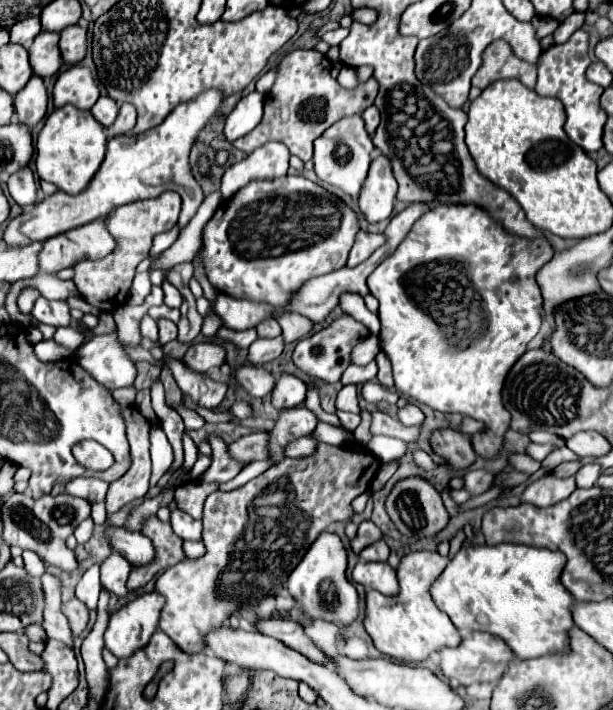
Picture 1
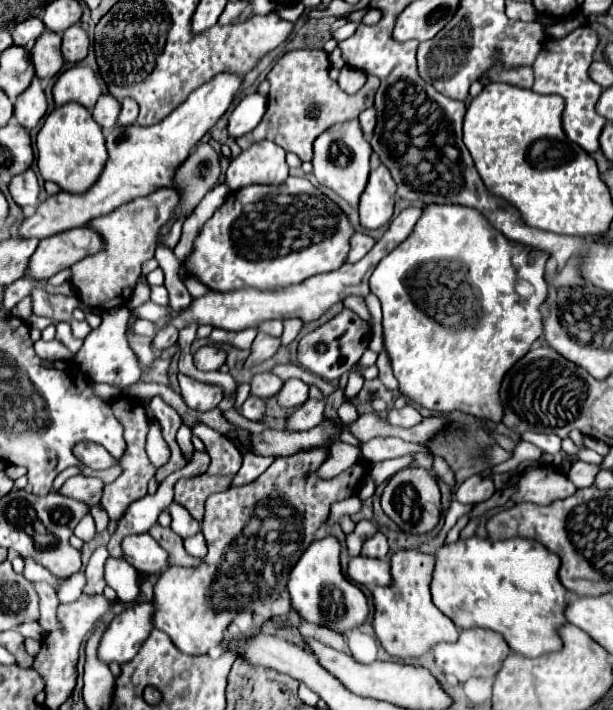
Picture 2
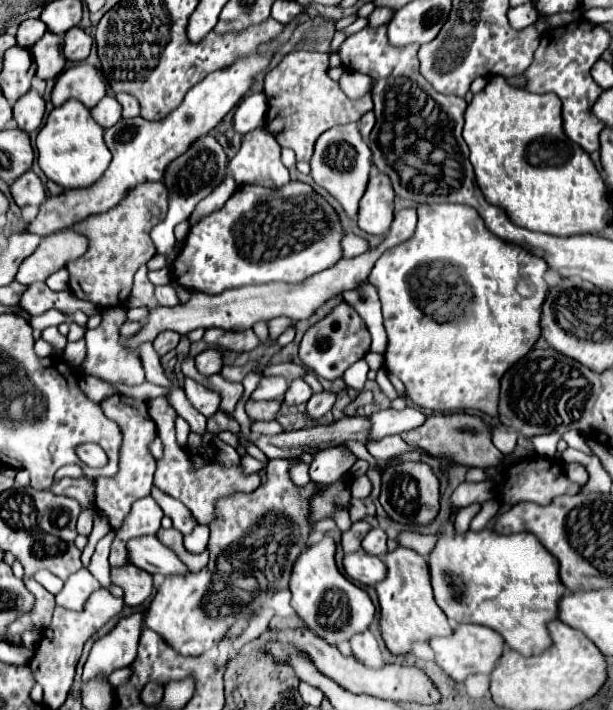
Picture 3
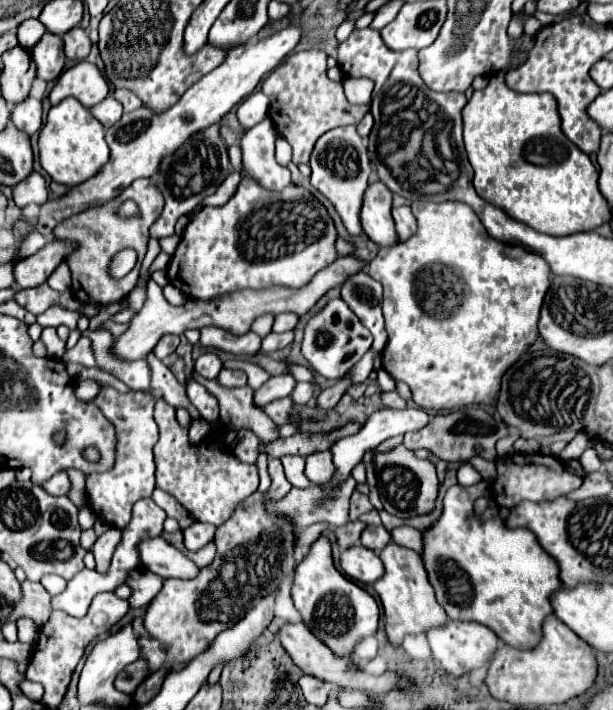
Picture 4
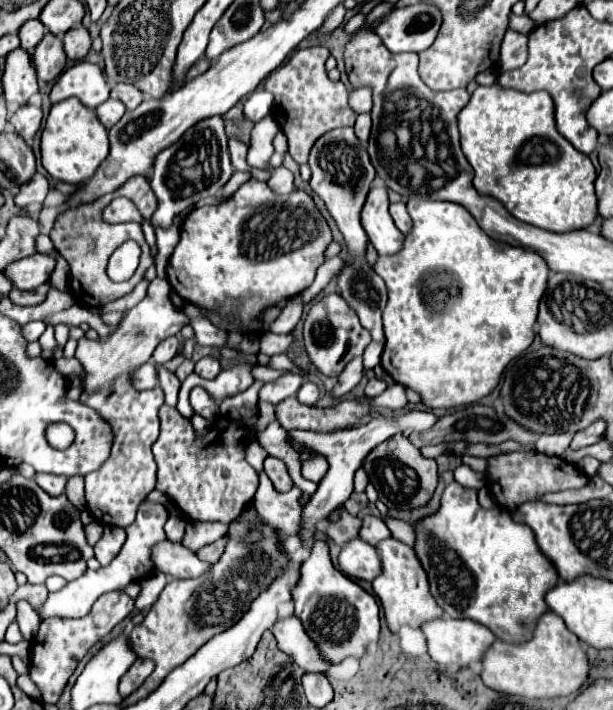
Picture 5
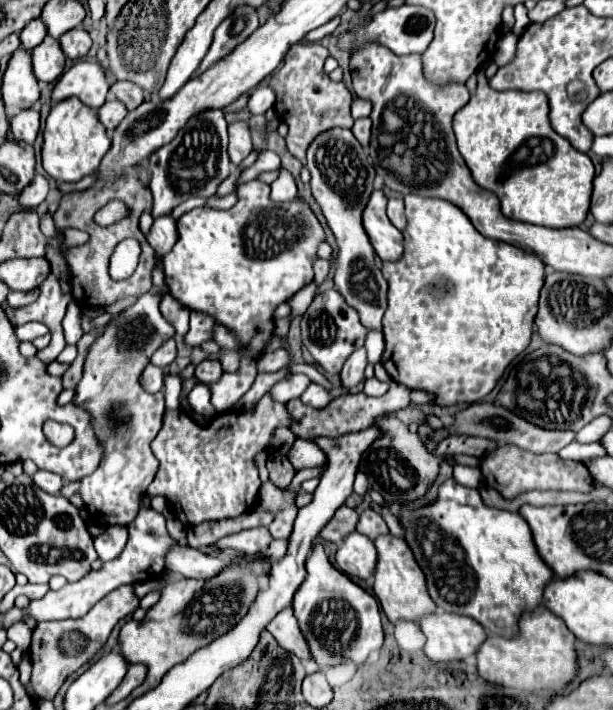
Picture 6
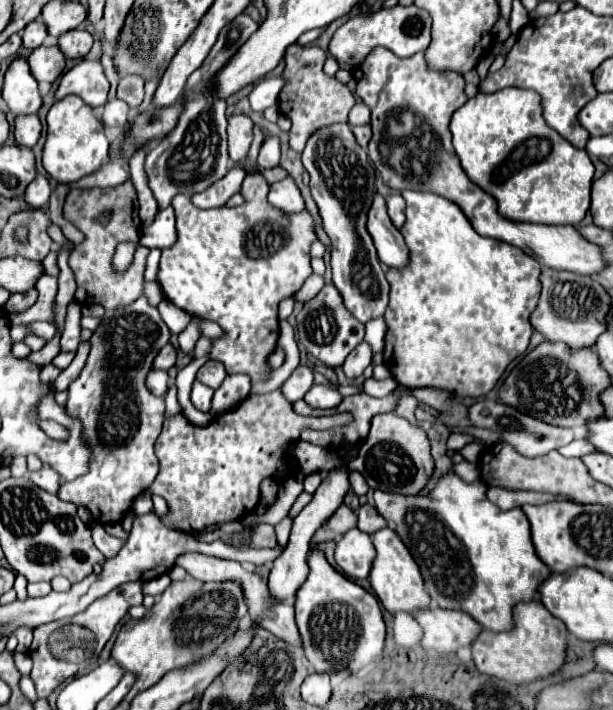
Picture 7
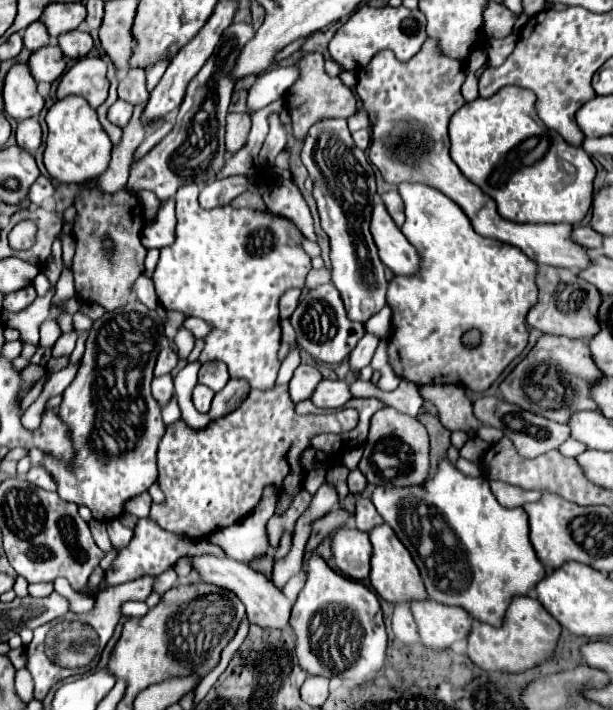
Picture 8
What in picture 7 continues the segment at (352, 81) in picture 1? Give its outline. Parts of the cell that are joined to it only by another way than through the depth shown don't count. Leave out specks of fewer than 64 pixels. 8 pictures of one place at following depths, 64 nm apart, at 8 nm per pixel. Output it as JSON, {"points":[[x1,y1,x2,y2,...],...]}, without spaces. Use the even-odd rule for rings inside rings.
{"points":[[356,104,356,108,352,110,352,116,350,116,350,124,352,126,360,126,360,124,368,124,368,108,364,104]]}

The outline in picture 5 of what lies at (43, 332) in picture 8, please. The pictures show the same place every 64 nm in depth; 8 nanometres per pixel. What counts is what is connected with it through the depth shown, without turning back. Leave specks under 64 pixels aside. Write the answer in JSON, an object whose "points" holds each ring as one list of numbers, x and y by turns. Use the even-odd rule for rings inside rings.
{"points":[[28,322,26,326,22,326,22,334,24,334,24,338,26,338,28,342,38,340,44,330,46,330,46,324,44,324,44,322]]}

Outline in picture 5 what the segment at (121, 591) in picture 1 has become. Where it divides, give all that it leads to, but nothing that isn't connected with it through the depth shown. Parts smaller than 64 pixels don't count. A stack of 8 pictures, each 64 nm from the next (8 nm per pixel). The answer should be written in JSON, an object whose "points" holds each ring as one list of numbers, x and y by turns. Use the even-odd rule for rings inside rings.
{"points":[[156,574,156,576,152,576,152,580,142,580,140,584,142,584,142,592,140,592,140,596,136,598,136,608,140,610,140,612,146,612,152,604,154,604,154,600,160,596,160,592,162,592,162,588,166,586,166,576,164,574]]}

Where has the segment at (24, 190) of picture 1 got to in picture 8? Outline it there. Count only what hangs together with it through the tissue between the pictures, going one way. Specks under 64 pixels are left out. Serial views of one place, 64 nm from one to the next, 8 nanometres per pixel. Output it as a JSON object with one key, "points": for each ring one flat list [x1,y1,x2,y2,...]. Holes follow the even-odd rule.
{"points":[[40,176,40,178,32,184,28,196,30,196,32,204,36,204,36,206,42,206,44,202,48,202,48,200,54,196,54,186,52,186,50,178]]}

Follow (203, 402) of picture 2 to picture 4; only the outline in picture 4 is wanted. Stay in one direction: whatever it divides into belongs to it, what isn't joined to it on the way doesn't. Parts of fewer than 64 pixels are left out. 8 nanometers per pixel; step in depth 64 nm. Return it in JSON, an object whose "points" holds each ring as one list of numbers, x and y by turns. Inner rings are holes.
{"points":[[190,382,186,386,186,392,188,392,188,398,192,402,192,406,196,406,196,410,200,412,200,416,204,420,208,420,210,424,218,422,218,400,198,382]]}

